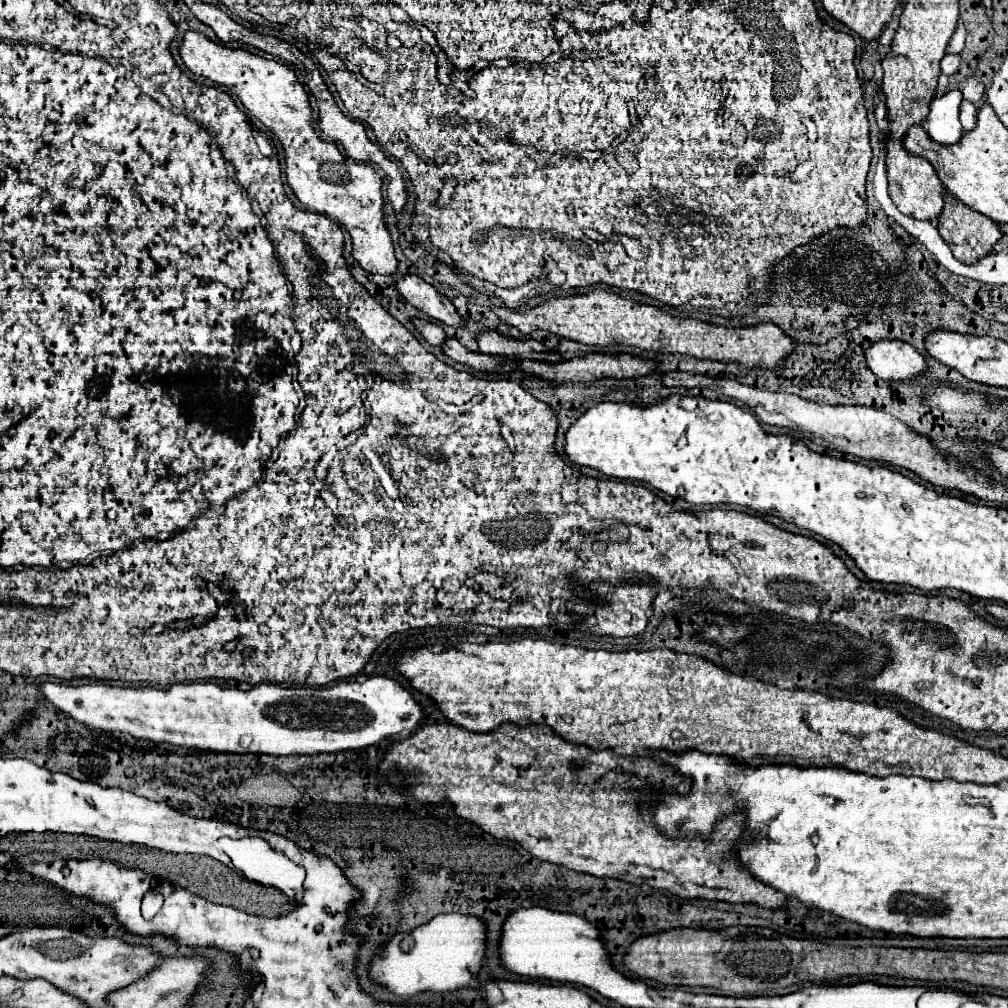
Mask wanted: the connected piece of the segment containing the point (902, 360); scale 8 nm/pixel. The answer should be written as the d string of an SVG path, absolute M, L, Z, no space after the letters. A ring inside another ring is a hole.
M880 340L866 350L870 370L888 382L912 382L928 370L924 356L900 340Z

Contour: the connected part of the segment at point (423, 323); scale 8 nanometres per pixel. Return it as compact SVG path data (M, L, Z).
M410 318L410 320L428 344L432 344L432 346L442 346L444 344L446 336L444 336L444 330L438 324L434 324L430 320L422 320L422 318Z

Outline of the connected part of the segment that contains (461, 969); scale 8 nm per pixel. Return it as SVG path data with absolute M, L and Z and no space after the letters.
M438 914L430 922L418 926L412 932L400 932L396 934L382 956L374 958L370 974L376 982L386 986L388 990L394 990L402 998L416 996L420 992L454 992L464 986L474 986L474 966L482 962L486 956L486 924L478 916L466 916L466 914Z

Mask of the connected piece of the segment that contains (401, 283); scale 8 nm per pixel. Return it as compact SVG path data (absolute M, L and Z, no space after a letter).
M404 276L396 282L396 290L420 312L446 324L446 326L466 326L464 318L456 312L452 302L442 296L434 286L426 284L420 276Z

